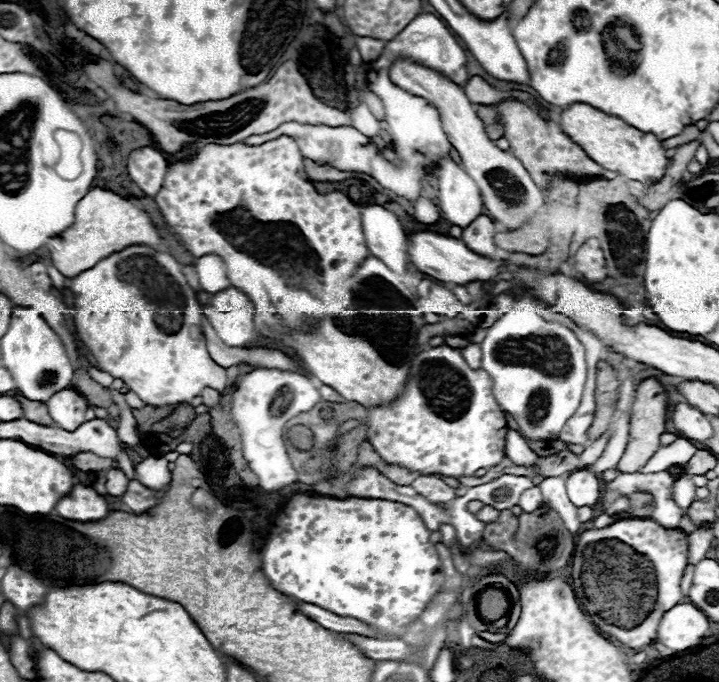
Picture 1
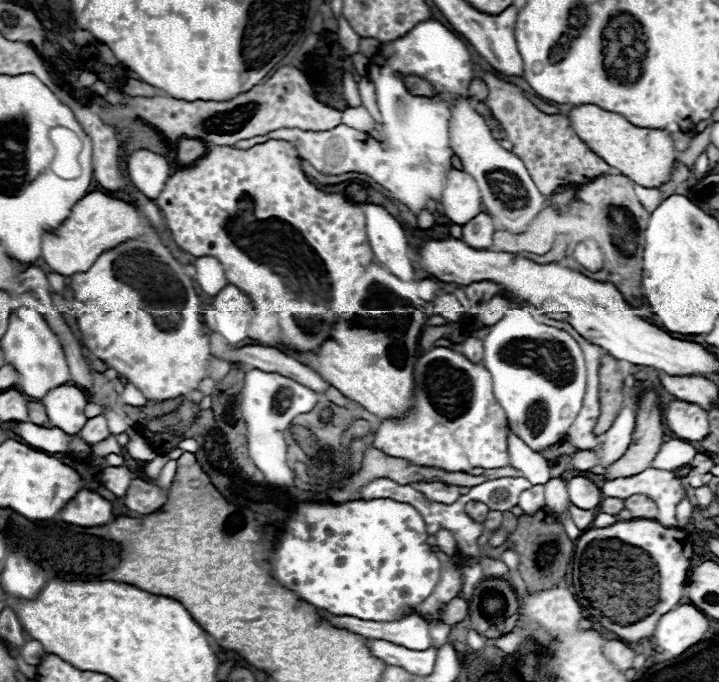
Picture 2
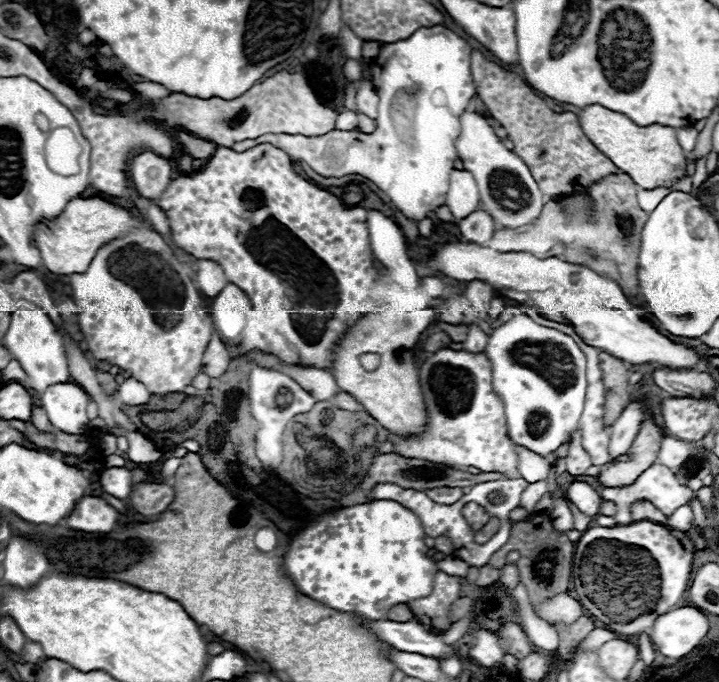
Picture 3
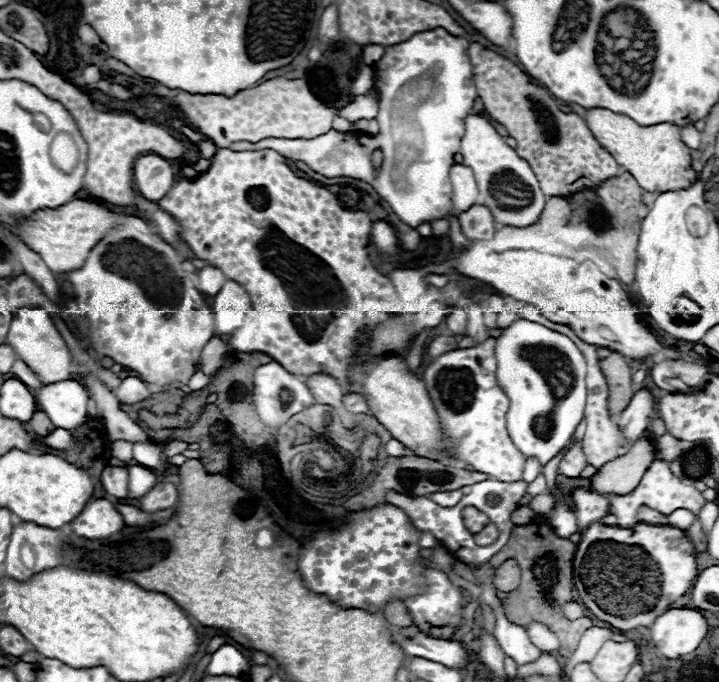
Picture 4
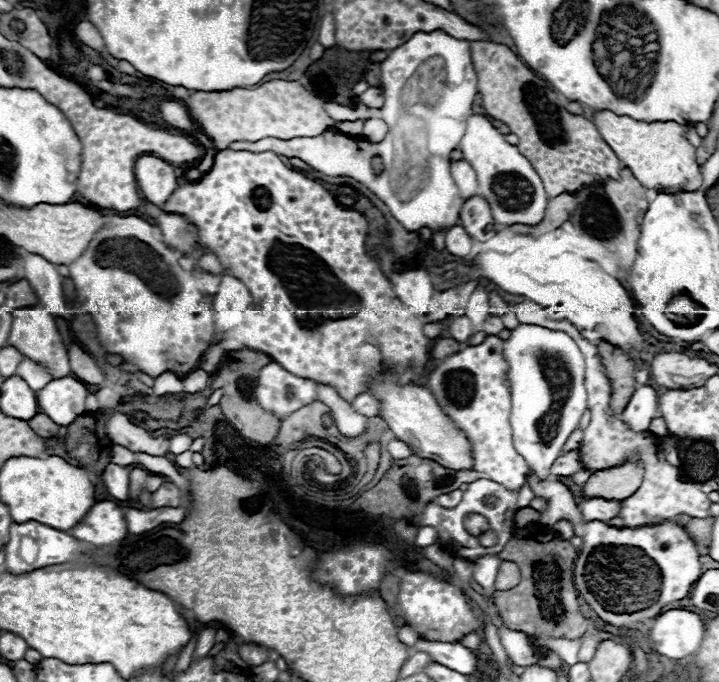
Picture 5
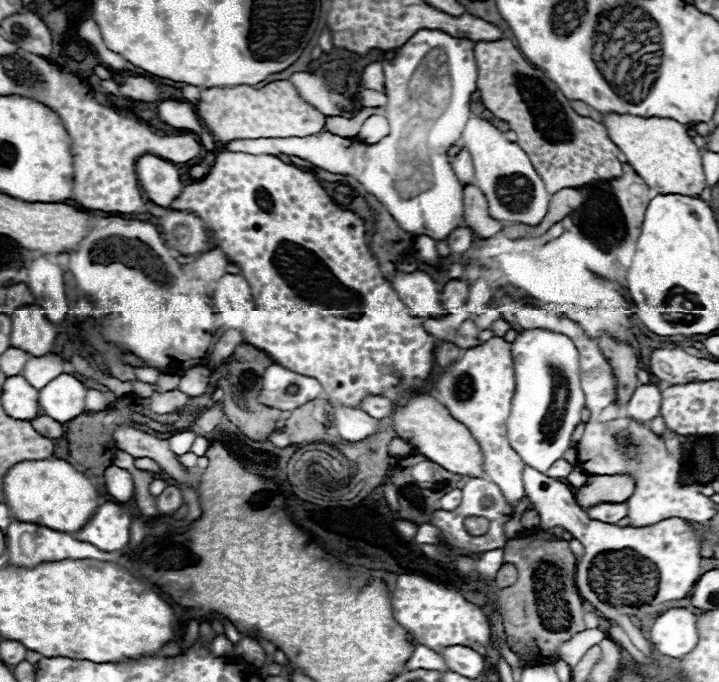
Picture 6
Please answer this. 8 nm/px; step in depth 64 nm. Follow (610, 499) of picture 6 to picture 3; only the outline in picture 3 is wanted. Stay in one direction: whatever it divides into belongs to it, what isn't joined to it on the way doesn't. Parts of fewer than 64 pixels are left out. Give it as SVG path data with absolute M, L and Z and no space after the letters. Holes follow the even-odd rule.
M648 418L638 432L638 438L632 442L630 450L616 460L602 466L598 474L598 482L606 488L624 488L636 482L636 478L654 464L656 454L660 450L660 428Z

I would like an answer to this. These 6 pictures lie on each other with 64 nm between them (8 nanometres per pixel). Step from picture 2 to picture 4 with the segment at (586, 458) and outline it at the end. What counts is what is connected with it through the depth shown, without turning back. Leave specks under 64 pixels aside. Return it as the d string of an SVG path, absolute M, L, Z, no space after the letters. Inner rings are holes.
M580 424L574 432L576 436L576 444L564 454L564 458L560 460L560 466L558 466L558 474L562 476L568 476L568 478L578 478L580 472L588 466L586 462L586 456L582 454L582 436L584 436L584 424Z

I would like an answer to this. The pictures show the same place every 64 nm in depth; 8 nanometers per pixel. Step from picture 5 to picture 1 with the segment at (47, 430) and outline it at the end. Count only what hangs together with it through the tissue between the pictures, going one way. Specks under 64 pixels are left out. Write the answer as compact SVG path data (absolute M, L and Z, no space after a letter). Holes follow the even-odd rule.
M16 394L16 398L22 402L22 410L24 410L24 418L30 422L38 422L42 426L56 426L54 420L50 418L46 404L44 402L30 402L28 398L22 398Z

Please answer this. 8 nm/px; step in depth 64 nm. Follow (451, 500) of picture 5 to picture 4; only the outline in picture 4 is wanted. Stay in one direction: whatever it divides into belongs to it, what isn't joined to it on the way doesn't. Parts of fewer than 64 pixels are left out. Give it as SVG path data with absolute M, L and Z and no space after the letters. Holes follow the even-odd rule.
M452 490L452 492L438 492L438 494L430 494L430 500L432 502L436 502L436 504L440 504L440 506L446 506L446 508L450 508L450 506L456 506L458 502L460 502L460 498L462 498L464 494L462 494L462 490Z

